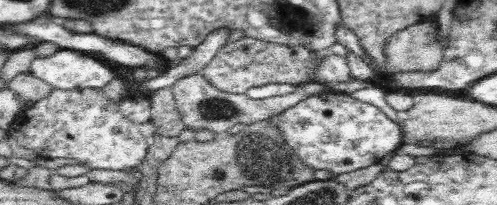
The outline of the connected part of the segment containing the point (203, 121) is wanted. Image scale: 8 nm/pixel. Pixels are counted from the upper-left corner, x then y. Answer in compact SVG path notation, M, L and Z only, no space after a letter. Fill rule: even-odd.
M201 72L183 76L173 84L172 93L174 94L175 104L180 112L181 120L187 129L192 131L209 130L217 133L217 136L228 134L229 130L236 124L253 124L264 118L271 118L274 114L279 114L291 106L295 106L303 99L313 95L323 94L323 88L328 84L324 83L303 83L294 86L294 91L285 96L272 96L264 99L251 99L246 94L231 94L215 88L202 75Z

